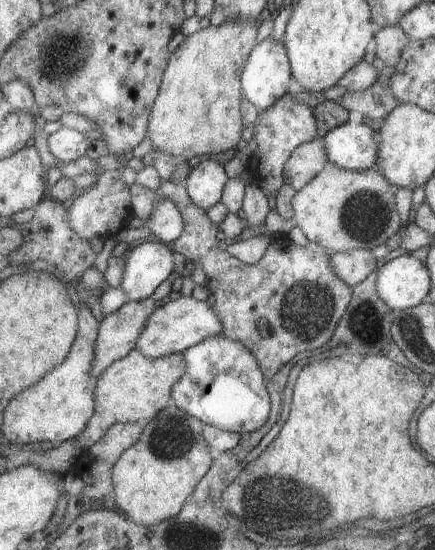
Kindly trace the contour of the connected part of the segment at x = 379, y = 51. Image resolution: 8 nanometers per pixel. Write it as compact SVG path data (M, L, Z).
M397 25L375 28L376 43L371 46L379 65L395 66L410 37Z

